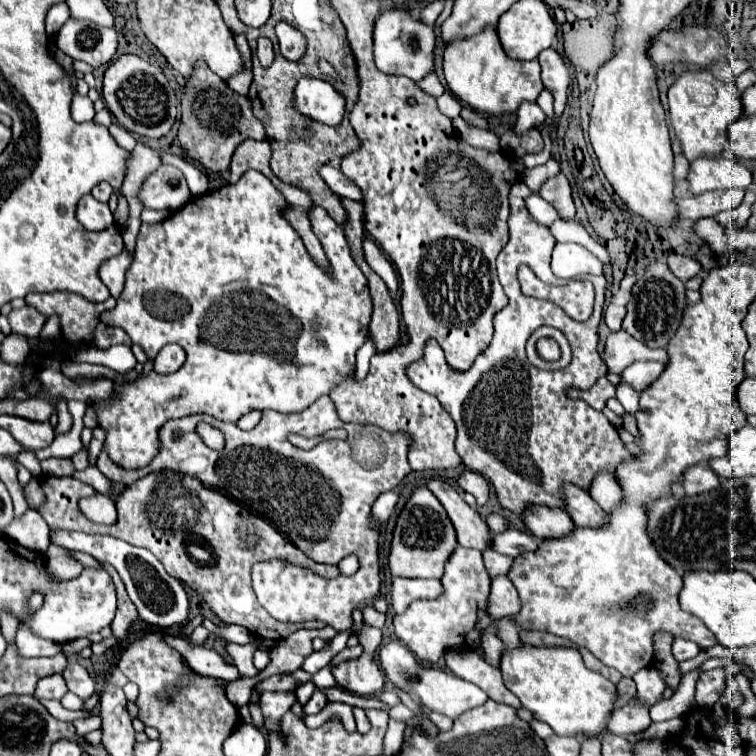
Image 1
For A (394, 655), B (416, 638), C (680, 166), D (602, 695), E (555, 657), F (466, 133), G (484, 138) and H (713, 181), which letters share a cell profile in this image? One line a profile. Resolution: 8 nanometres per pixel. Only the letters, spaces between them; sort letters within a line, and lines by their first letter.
A
B
C
D E
F G
H

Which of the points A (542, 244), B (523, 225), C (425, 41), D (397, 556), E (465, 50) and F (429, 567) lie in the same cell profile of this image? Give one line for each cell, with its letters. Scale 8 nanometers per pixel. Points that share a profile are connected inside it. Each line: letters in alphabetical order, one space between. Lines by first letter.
A B
C
D F
E

